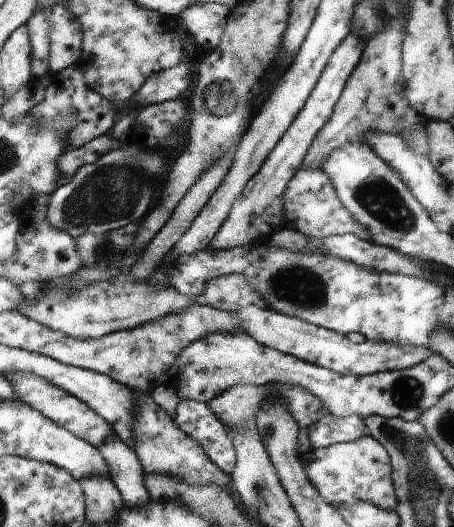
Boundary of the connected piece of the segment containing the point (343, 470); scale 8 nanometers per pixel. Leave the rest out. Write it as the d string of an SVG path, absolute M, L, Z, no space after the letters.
M365 434L357 440L301 453L301 461L314 487L336 509L341 504L375 504L394 511L398 507L389 450L372 436Z

